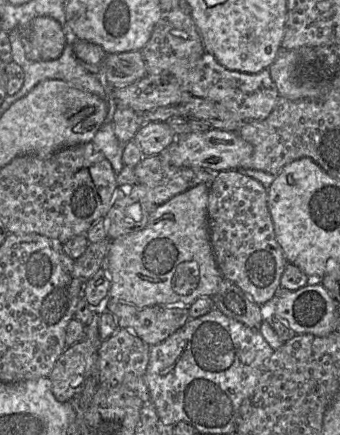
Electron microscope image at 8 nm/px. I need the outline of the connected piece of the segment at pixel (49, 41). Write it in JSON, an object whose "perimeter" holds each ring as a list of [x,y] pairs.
{"perimeter":[[[36,16],[20,30],[26,33],[26,40],[38,51],[42,60],[58,58],[66,45],[60,23],[50,16]]]}

